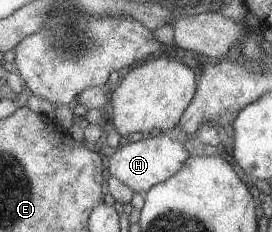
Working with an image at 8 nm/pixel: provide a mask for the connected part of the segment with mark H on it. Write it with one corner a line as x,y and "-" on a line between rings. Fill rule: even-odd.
153,133
130,139
126,144
119,145
108,159
107,173
133,192
143,195
153,185
178,173
189,157
182,141
171,138
168,133

